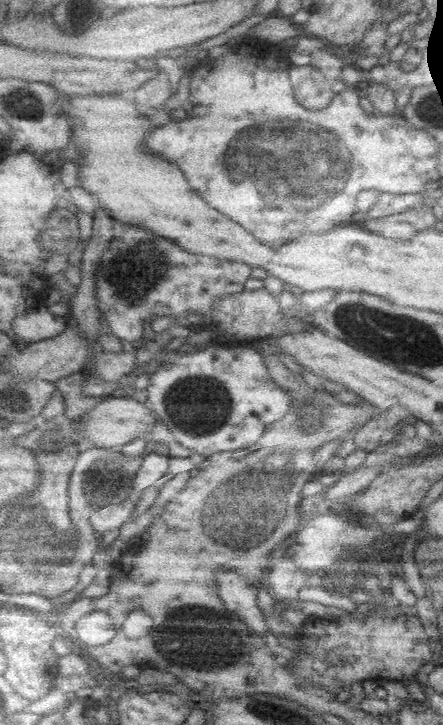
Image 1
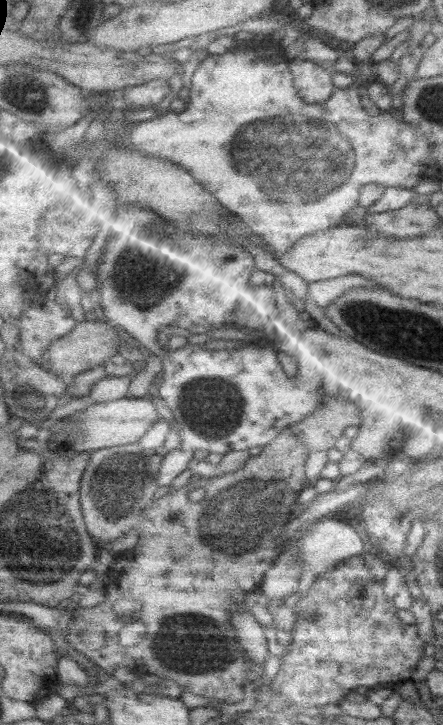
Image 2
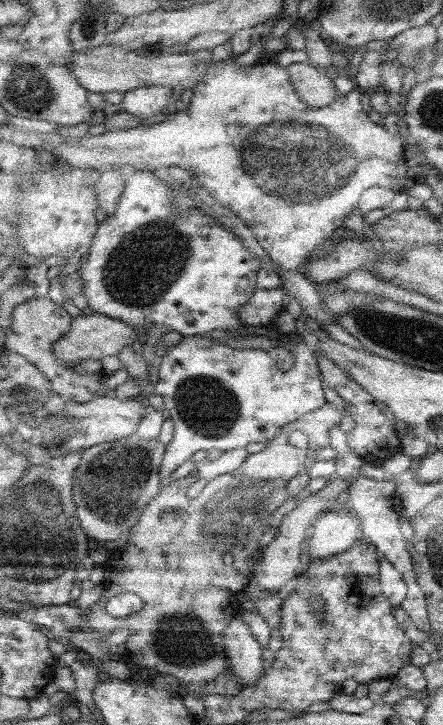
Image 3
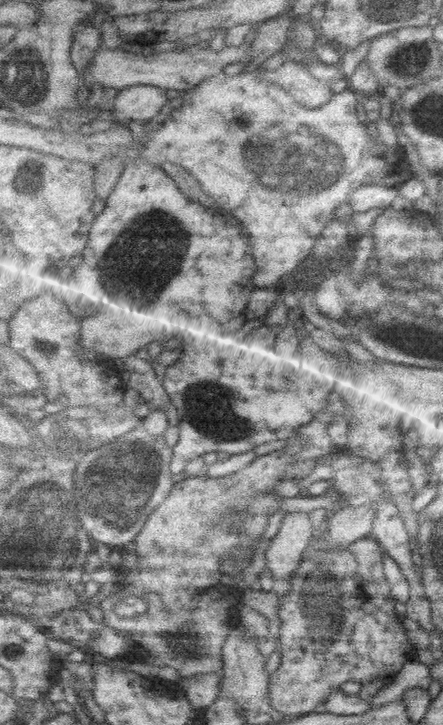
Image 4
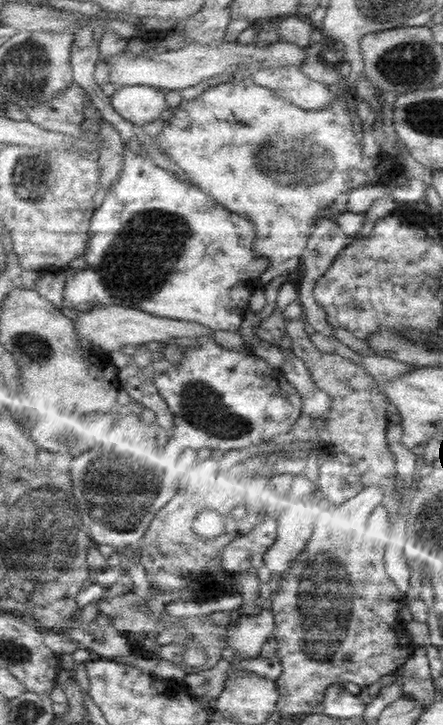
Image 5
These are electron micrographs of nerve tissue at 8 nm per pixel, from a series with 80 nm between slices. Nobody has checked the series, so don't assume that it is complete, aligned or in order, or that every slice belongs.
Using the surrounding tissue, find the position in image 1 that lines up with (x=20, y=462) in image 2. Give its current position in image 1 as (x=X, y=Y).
(x=6, y=463)

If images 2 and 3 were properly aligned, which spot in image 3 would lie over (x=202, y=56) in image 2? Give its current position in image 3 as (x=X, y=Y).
(x=207, y=59)

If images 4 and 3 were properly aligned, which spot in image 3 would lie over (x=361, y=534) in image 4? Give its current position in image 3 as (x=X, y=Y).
(x=356, y=532)

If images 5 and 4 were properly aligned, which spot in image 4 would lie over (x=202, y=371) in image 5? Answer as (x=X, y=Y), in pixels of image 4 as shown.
(x=214, y=376)

